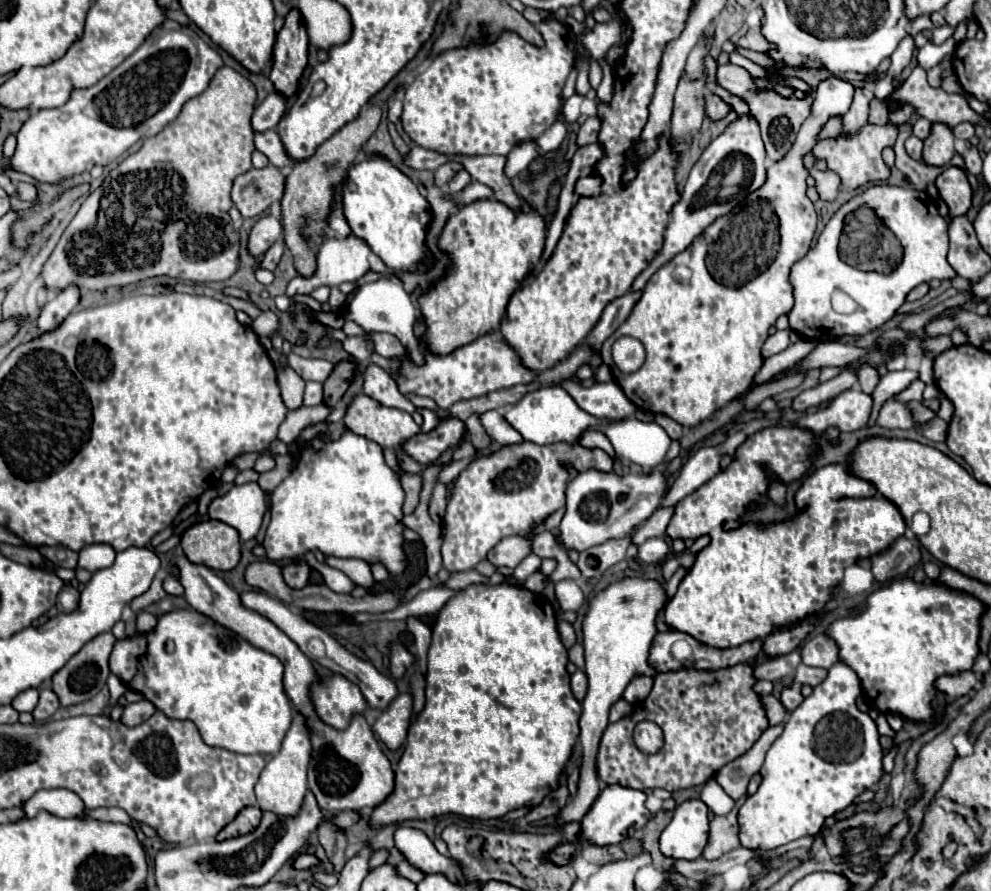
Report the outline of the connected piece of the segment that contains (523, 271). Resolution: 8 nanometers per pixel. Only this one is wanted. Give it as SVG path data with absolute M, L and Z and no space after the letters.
M478 200L458 208L448 218L438 238L438 248L450 258L452 266L448 268L446 278L440 278L434 286L428 288L428 294L418 298L420 314L426 326L426 332L422 334L420 342L428 348L428 352L436 356L446 356L456 348L470 344L478 336L496 330L500 326L500 320L504 318L510 296L520 288L522 280L538 264L544 250L544 240L546 240L546 226L536 210L512 212L510 208L504 208L504 204L500 204L498 200Z

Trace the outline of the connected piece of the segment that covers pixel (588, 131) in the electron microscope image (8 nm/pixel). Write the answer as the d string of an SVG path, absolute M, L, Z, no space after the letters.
M590 116L582 126L580 126L580 132L578 132L578 146L584 146L584 144L592 144L598 140L598 132L600 132L600 118L598 116Z

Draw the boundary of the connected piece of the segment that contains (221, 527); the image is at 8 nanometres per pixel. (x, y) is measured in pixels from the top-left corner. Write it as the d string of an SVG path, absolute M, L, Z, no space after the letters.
M206 520L188 528L180 546L190 562L212 570L232 570L240 560L238 532L218 520Z

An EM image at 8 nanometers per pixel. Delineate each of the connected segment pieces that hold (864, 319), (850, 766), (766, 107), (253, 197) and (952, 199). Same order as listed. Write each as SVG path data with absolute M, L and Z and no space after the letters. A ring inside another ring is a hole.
M876 184L872 188L868 188L866 192L854 196L850 202L846 202L832 218L830 222L824 226L824 230L818 236L818 244L814 248L810 248L810 252L798 260L792 270L790 270L790 284L794 288L794 308L790 310L788 318L790 318L790 328L802 338L802 340L810 340L810 342L828 342L828 340L836 340L840 336L864 336L880 326L884 326L888 320L894 318L894 314L898 312L898 308L906 302L906 296L910 294L910 290L914 290L918 284L922 282L930 282L934 278L938 280L952 280L956 276L956 272L952 272L952 266L946 260L948 254L948 222L946 218L940 216L936 200L930 198L926 192L918 192L914 188L898 188L898 186L888 186L888 184ZM858 208L870 208L874 210L882 222L896 234L896 238L900 240L902 248L904 248L904 260L902 264L890 272L890 274L876 274L876 272L860 272L852 266L848 266L846 262L840 260L838 256L838 238L842 232L842 224L846 214L858 210ZM834 288L842 288L856 304L858 308L850 314L842 314L836 312L830 304L832 292Z
M836 662L828 678L786 718L782 734L766 754L758 792L746 798L738 812L742 846L772 850L802 836L814 836L826 818L842 812L856 796L880 782L884 776L880 734L874 720L856 708L860 694L856 672Z
M756 92L756 96L752 96L752 100L746 100L750 106L752 116L756 118L760 132L762 132L762 140L766 146L766 154L770 160L780 160L784 158L784 154L788 152L788 148L792 146L796 132L800 130L802 122L806 120L810 106L812 106L812 96L806 96L804 100L792 96L792 100L780 100L780 96L776 96L776 92Z
M266 166L262 170L250 168L248 172L236 176L232 188L232 202L242 212L244 218L258 216L266 212L274 200L278 202L284 194L284 176L278 168Z
M948 166L936 178L936 188L942 200L950 208L950 216L962 216L972 204L973 190L966 178L966 170L958 166Z

